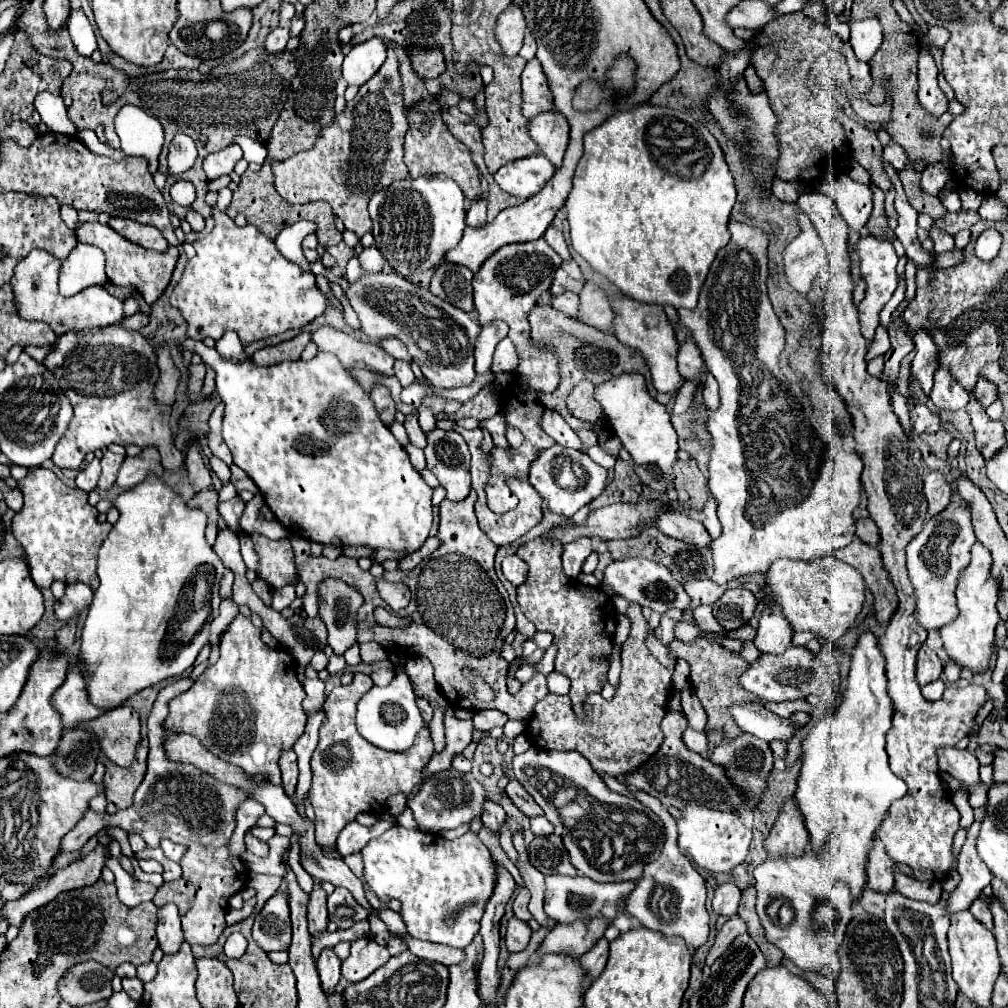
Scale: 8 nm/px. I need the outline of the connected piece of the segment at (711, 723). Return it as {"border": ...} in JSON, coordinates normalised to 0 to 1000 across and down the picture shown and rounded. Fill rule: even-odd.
{"border":[[[692,631],[687,637],[675,637],[675,635],[667,635],[663,639],[665,647],[671,653],[679,653],[685,659],[685,675],[687,675],[687,683],[692,690],[692,694],[696,696],[700,708],[702,708],[702,716],[698,726],[706,726],[706,724],[714,724],[718,732],[730,732],[736,728],[736,724],[730,720],[730,716],[726,714],[724,706],[722,706],[722,698],[730,698],[730,696],[752,696],[756,698],[756,694],[750,694],[750,690],[742,690],[742,687],[738,687],[738,683],[734,683],[734,679],[730,679],[730,675],[734,675],[734,667],[738,667],[738,663],[742,661],[742,657],[732,651],[730,647],[714,641],[710,635]]]}

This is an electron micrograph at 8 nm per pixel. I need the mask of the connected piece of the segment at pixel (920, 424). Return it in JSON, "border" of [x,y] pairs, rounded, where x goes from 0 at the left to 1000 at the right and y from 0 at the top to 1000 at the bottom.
{"border":[[[909,401],[907,409],[907,429],[915,431],[915,429],[931,429],[933,427],[933,413],[929,409],[925,409],[921,403],[917,401]]]}

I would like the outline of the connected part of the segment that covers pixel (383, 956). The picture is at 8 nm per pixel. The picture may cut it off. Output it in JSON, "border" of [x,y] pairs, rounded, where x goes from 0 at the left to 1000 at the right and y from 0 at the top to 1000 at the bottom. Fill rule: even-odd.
{"border":[[[367,931],[353,933],[347,938],[347,948],[339,954],[339,968],[347,974],[357,974],[381,958],[385,952],[387,946],[383,938],[377,938]]]}

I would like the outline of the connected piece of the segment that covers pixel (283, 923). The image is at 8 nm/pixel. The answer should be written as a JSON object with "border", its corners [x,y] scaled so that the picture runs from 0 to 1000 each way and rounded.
{"border":[[[274,885],[264,895],[260,905],[252,911],[250,931],[264,944],[286,942],[288,931],[290,931],[288,923],[290,923],[290,917],[286,909],[286,887]]]}

